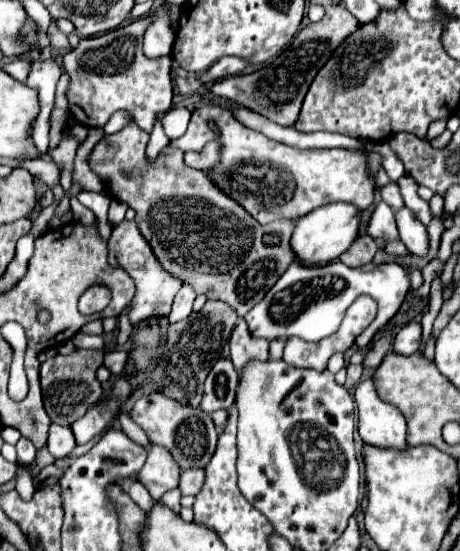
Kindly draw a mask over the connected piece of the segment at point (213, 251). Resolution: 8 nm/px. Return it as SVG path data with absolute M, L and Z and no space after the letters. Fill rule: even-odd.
M133 121L113 135L105 135L89 155L89 167L97 173L111 197L127 197L127 205L135 209L135 221L147 237L155 257L161 265L183 283L189 283L197 295L207 295L209 299L219 299L229 303L241 317L247 315L275 285L275 281L285 273L295 253L291 249L291 235L295 229L293 219L277 219L267 225L255 221L235 199L223 193L203 171L189 169L183 163L183 151L167 145L161 149L157 159L147 159L145 147L149 133L139 129Z

